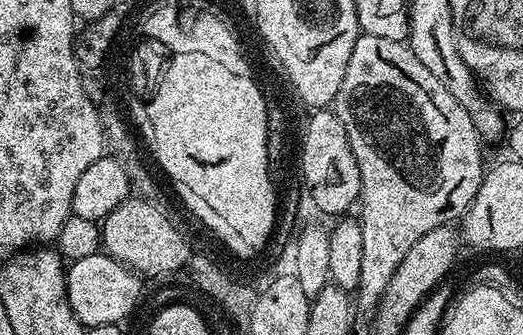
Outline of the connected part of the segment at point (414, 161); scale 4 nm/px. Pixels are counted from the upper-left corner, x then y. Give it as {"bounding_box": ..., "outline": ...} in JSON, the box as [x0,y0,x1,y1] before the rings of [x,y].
{"bounding_box":[335,33,487,314],"outline":[[[362,33],[355,43],[355,51],[351,51],[351,59],[347,59],[347,71],[343,74],[343,83],[339,83],[337,100],[335,102],[335,112],[339,123],[347,131],[347,139],[351,143],[351,151],[355,155],[355,163],[359,163],[359,175],[361,176],[361,196],[359,198],[359,220],[361,223],[361,234],[363,235],[363,271],[359,274],[359,283],[355,290],[355,309],[358,314],[372,314],[377,308],[379,299],[383,291],[387,291],[387,283],[391,283],[391,275],[395,275],[395,267],[403,263],[403,255],[427,235],[427,231],[435,231],[435,227],[443,227],[456,222],[465,216],[465,210],[475,199],[475,195],[481,186],[481,180],[485,178],[487,164],[481,158],[481,148],[483,142],[479,134],[475,131],[475,123],[471,123],[471,114],[462,107],[459,99],[447,91],[447,87],[423,63],[419,63],[419,58],[415,51],[409,48],[405,41],[395,39],[379,39],[379,35],[367,35]]]}

